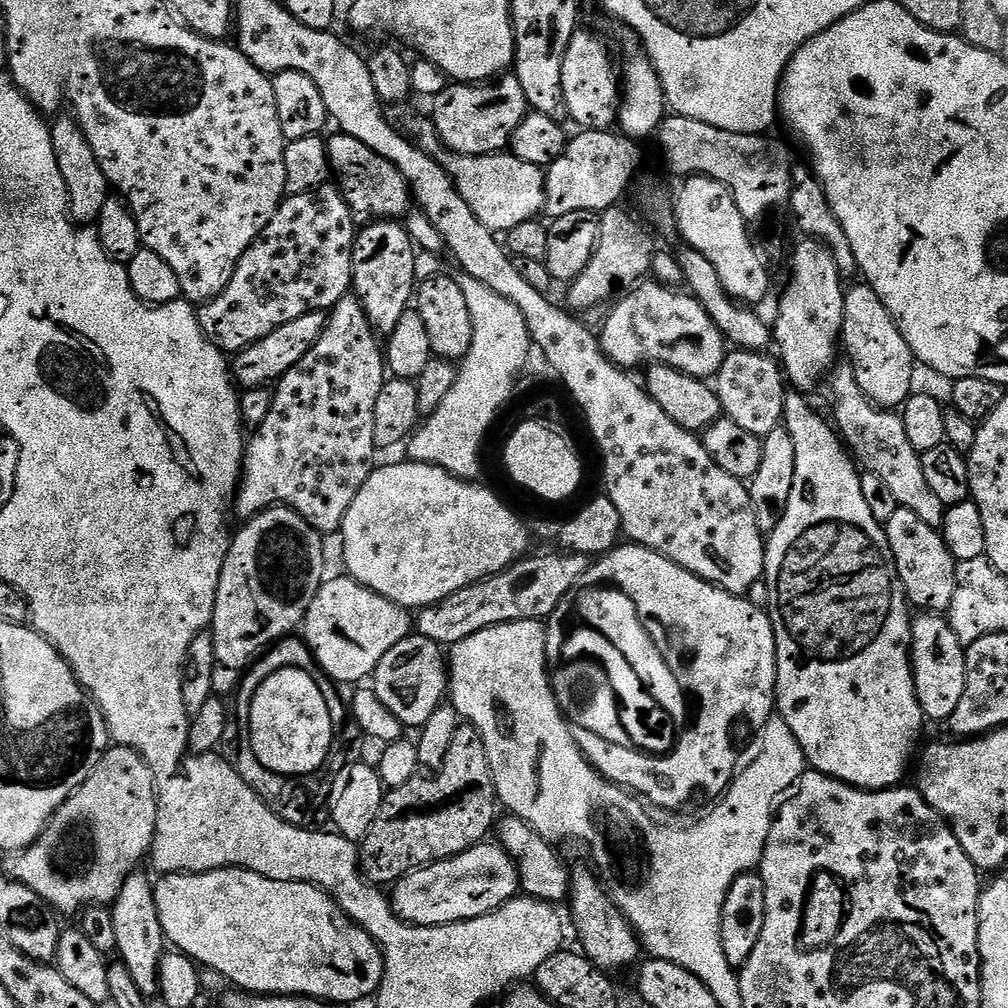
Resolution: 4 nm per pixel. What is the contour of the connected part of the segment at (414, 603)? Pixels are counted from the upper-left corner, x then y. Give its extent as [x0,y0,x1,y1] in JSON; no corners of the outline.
[342,464,530,610]

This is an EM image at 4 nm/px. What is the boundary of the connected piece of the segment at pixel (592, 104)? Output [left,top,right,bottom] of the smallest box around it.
[562,30,622,129]

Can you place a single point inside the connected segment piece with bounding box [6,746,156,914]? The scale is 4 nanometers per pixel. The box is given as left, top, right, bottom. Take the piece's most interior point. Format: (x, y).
(82, 858)

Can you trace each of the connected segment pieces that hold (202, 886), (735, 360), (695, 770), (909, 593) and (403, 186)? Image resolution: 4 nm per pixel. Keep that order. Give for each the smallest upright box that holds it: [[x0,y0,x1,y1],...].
[[155,868,384,1005],[714,349,786,438],[575,543,776,808],[886,507,958,614],[326,131,414,225]]

